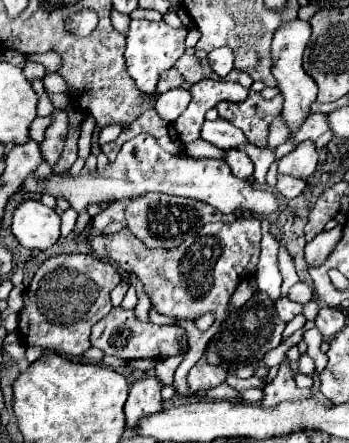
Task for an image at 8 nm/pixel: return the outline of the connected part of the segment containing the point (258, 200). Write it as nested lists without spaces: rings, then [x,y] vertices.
[[[138,135],[124,143],[120,149],[118,157],[114,163],[108,163],[104,171],[84,171],[80,177],[70,179],[68,173],[52,173],[46,185],[40,185],[34,175],[26,179],[26,191],[48,191],[54,197],[64,197],[76,211],[86,209],[90,203],[100,203],[100,201],[118,201],[126,197],[136,197],[140,193],[148,191],[160,191],[168,195],[180,195],[180,197],[190,197],[190,199],[200,199],[212,207],[216,207],[220,213],[250,213],[254,217],[268,217],[278,211],[280,203],[276,193],[264,191],[264,189],[254,189],[248,181],[238,179],[230,173],[230,167],[222,159],[184,159],[166,153],[152,135]]]

